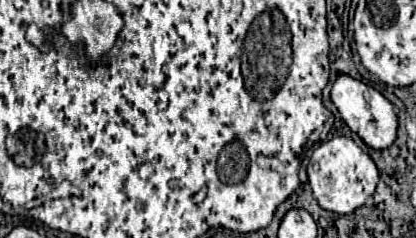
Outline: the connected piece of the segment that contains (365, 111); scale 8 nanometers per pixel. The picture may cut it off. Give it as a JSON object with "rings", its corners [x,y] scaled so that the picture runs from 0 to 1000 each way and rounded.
{"rings":[[[815,315],[796,374],[796,424],[810,450],[810,466],[820,475],[820,500],[839,525],[839,542],[849,559],[858,559],[887,618],[916,634],[916,626],[935,626],[950,601],[954,534],[959,534],[950,450],[897,366],[877,357],[873,340],[858,340],[839,315]]]}

